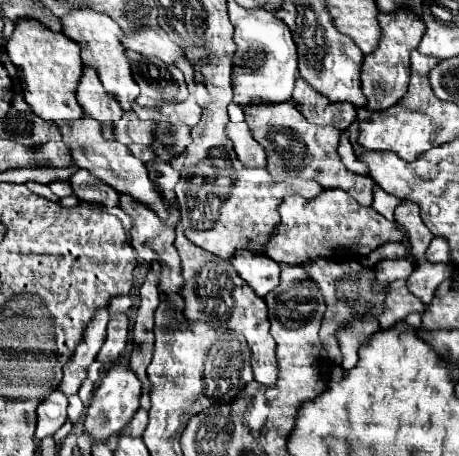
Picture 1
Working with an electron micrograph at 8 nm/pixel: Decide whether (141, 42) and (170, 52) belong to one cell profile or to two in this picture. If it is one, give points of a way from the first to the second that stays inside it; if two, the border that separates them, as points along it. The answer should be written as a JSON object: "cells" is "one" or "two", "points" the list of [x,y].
{"cells":"one","points":[[156,41]]}

